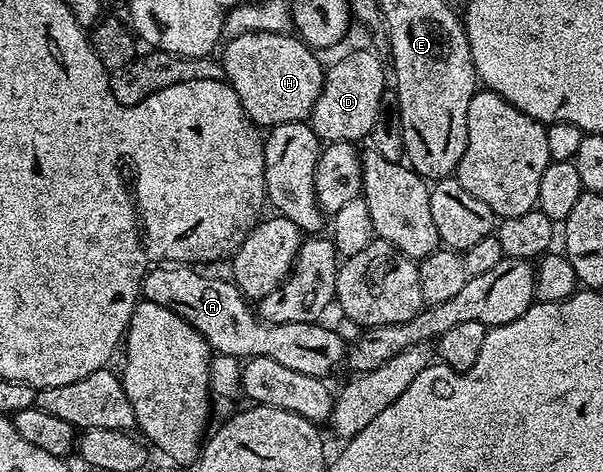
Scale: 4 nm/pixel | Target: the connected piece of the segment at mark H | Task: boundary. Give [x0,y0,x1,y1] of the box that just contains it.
[221,30,326,128]

